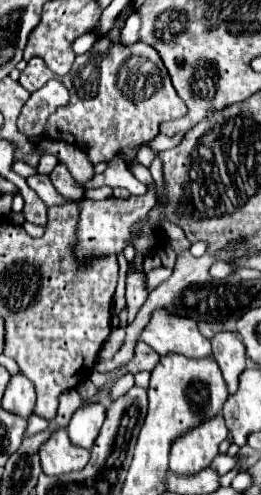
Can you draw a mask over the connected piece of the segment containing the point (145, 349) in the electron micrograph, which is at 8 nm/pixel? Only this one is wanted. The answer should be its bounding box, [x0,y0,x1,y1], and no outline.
[126,342,160,374]

